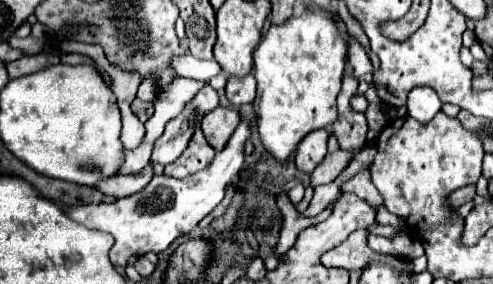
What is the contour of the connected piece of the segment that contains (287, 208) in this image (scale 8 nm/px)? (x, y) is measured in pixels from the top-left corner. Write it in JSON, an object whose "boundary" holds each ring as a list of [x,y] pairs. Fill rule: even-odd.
{"boundary":[[[282,191],[282,193],[278,195],[276,205],[278,205],[278,209],[280,209],[282,215],[284,215],[284,223],[282,223],[280,239],[278,239],[278,245],[274,247],[274,253],[276,253],[278,257],[282,257],[282,255],[296,243],[296,237],[298,237],[298,233],[300,233],[302,229],[306,229],[306,227],[310,227],[310,225],[316,225],[316,223],[320,223],[329,217],[337,201],[338,199],[335,199],[326,210],[315,217],[309,218],[304,217],[302,213],[296,213],[296,211],[294,211],[294,205],[288,201],[288,197],[286,197],[284,191]]]}

